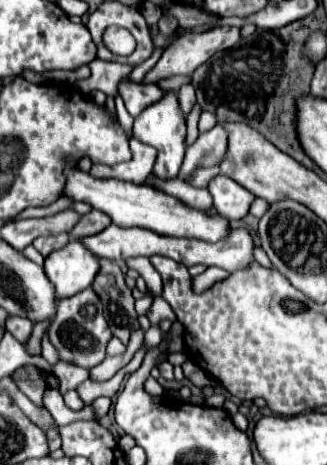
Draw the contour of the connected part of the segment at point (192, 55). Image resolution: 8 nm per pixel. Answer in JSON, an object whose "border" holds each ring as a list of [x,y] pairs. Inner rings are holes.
{"border":[[[216,26],[206,32],[190,32],[172,42],[158,64],[146,74],[144,82],[158,82],[160,78],[182,74],[190,76],[212,54],[232,48],[240,40],[240,30],[234,26]]]}

